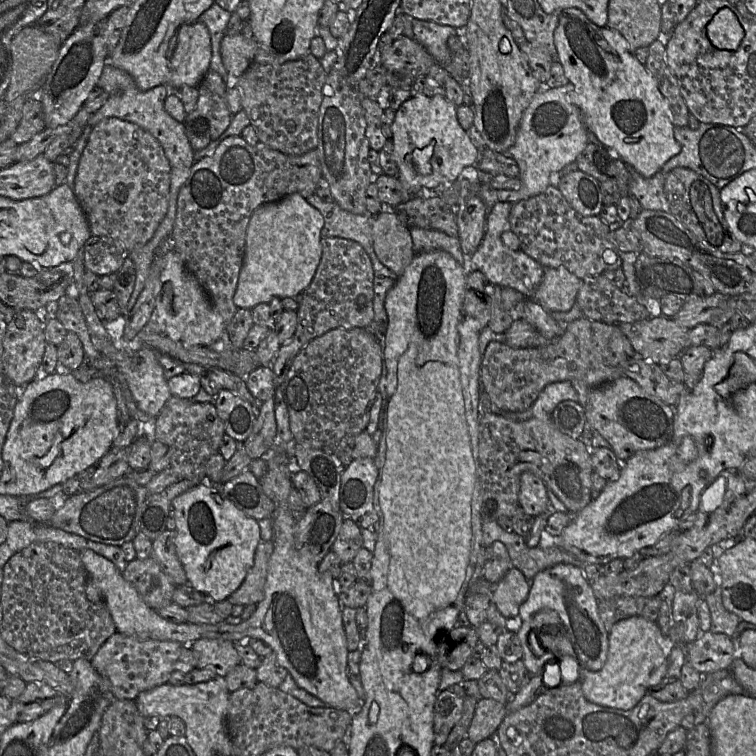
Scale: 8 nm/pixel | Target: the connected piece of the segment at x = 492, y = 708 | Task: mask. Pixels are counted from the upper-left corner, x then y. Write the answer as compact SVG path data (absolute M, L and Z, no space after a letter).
M480 698L466 738L484 740L492 737L507 714L506 705L490 698Z

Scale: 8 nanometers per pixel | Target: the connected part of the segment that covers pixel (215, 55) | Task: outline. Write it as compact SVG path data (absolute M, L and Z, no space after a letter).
M214 4L200 17L200 20L208 28L211 38L212 60L210 68L223 76L228 88L237 82L237 80L233 80L229 76L223 64L221 56L221 42L223 37L227 34L231 13L233 12L224 10L219 5Z

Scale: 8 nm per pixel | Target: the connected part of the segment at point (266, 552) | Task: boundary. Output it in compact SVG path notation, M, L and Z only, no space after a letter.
M272 540L260 541L255 552L253 566L241 586L228 598L232 606L250 604L257 606L263 600L268 564L272 552Z

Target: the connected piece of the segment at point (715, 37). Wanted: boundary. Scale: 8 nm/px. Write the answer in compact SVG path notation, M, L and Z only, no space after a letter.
M729 8L719 10L707 25L711 44L720 50L737 50L745 32L735 14Z

